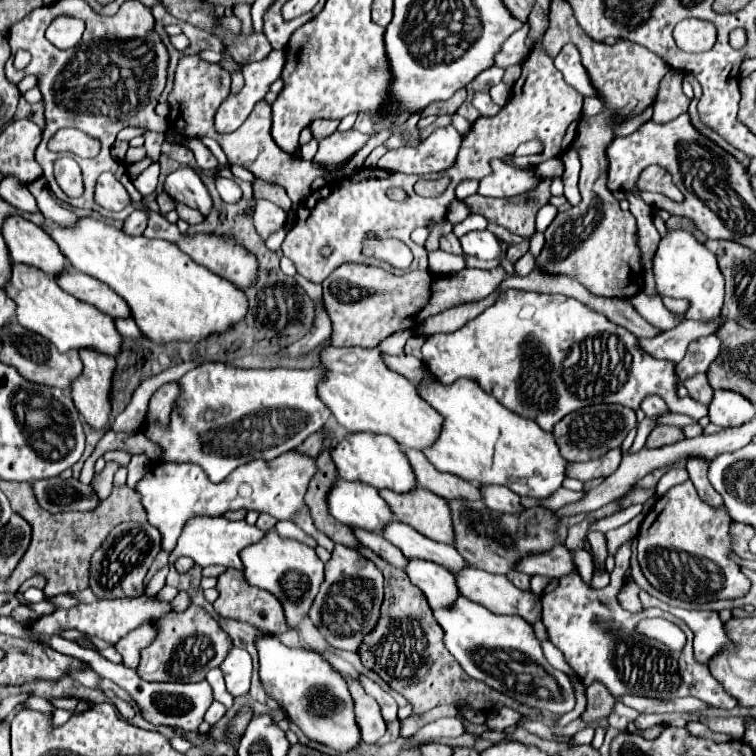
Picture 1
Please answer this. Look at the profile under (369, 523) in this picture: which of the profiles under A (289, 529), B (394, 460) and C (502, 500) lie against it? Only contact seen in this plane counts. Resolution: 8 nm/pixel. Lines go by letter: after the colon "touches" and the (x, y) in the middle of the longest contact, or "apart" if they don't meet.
A: apart
B: touches (359, 480)
C: apart

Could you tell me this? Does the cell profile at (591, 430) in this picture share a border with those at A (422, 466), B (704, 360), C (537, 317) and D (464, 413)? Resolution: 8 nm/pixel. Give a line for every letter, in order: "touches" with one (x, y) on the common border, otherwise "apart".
A: apart
B: apart
C: touches (593, 404)
D: touches (558, 449)

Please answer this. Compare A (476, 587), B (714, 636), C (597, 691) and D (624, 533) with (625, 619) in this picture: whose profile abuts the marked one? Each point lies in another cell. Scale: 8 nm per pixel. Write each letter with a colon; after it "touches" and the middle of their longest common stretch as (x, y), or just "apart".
A: touches (541, 607)
B: touches (673, 615)
C: touches (604, 686)
D: touches (622, 544)

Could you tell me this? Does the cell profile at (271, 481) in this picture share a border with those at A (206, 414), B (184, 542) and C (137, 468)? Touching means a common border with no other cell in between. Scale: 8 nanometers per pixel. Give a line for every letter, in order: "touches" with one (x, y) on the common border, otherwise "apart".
A: touches (229, 474)
B: touches (187, 520)
C: touches (143, 476)

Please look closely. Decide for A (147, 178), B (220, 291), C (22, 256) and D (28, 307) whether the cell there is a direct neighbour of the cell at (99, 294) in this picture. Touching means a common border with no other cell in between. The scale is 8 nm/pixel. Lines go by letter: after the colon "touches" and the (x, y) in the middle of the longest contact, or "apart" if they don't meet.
A: apart
B: touches (105, 283)
C: touches (61, 272)
D: touches (82, 300)

